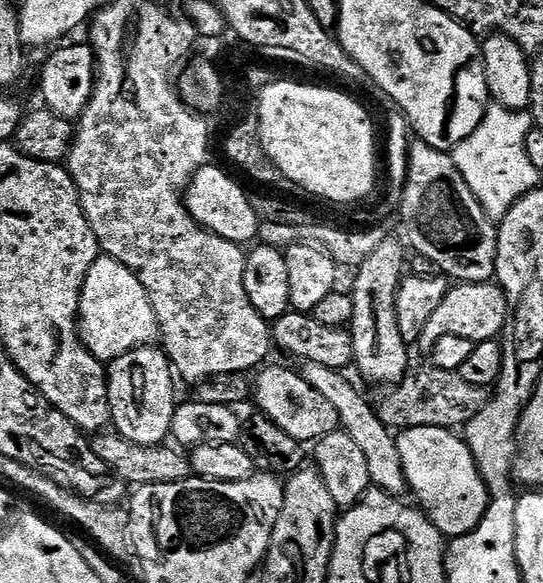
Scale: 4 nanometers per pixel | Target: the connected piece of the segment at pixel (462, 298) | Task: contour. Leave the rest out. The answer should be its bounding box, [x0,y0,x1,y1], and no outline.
[418,281,508,352]

